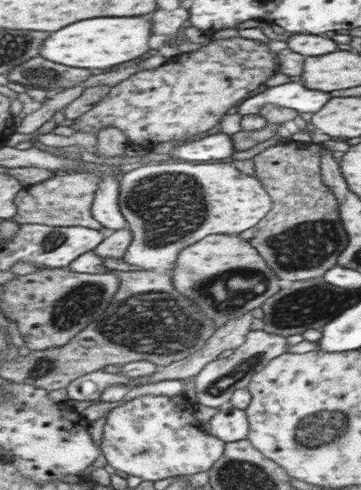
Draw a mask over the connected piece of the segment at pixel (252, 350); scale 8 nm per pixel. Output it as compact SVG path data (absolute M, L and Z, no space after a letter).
M261 330L247 334L247 340L232 356L219 358L209 363L195 378L196 396L194 402L211 408L228 406L235 390L247 388L253 376L263 370L275 358L287 353L289 340L286 337Z

